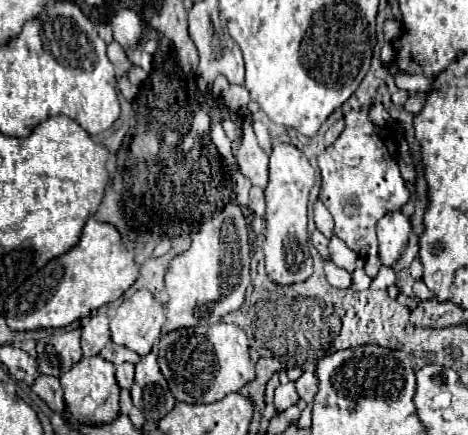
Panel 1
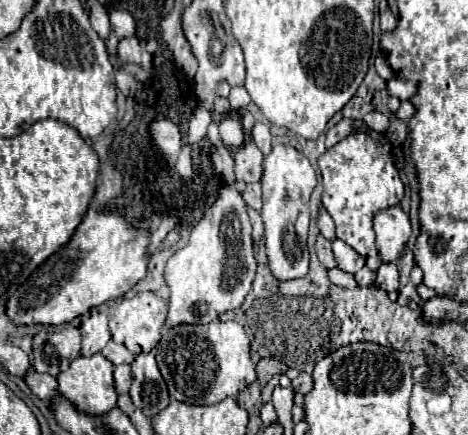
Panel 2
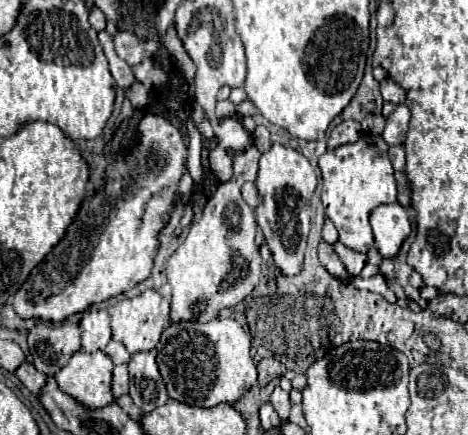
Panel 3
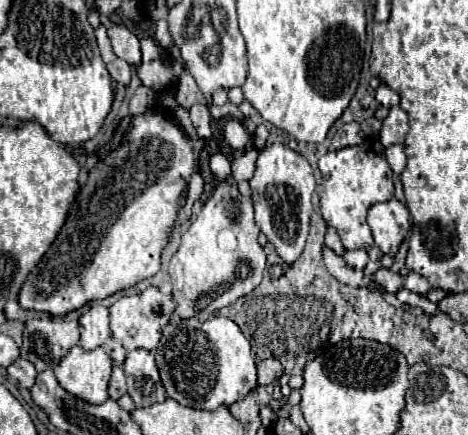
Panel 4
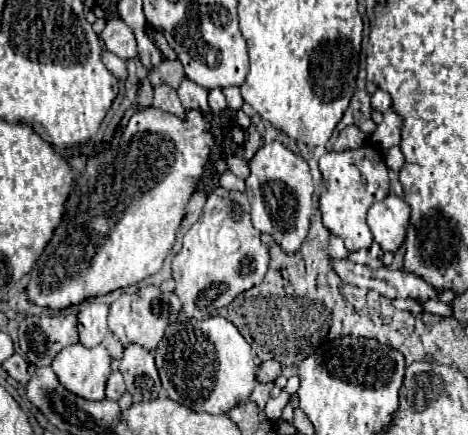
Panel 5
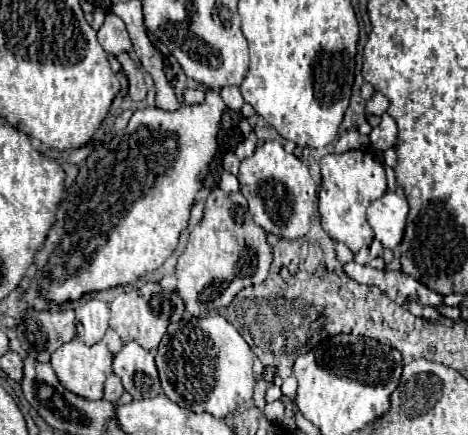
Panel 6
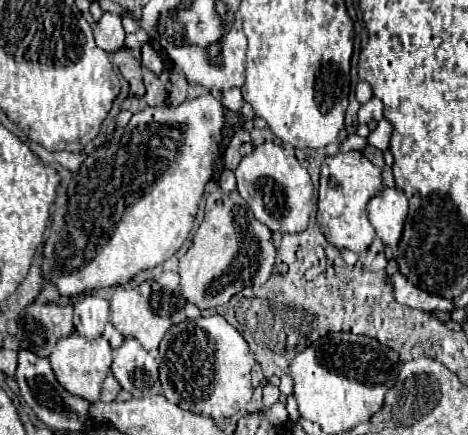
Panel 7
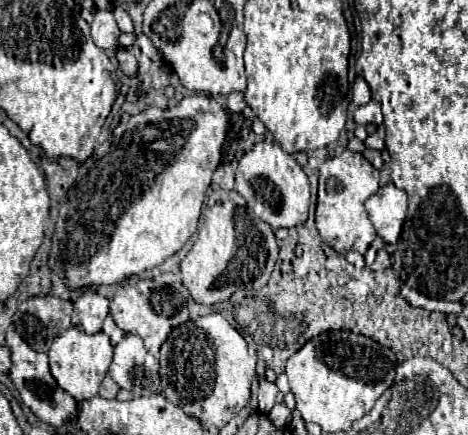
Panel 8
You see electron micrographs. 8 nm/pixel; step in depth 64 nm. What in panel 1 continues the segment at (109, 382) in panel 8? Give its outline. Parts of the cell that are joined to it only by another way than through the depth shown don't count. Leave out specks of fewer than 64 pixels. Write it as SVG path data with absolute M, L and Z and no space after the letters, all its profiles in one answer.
M120 364L116 366L116 380L120 388L130 388L134 382L134 364Z

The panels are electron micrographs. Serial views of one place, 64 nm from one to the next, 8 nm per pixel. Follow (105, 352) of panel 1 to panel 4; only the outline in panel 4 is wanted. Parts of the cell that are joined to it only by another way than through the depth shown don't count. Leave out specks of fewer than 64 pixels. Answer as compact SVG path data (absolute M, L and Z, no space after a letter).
M108 338L106 342L104 342L104 350L108 352L108 356L116 362L116 364L122 364L124 362L124 356L126 356L126 350L124 350L124 346L116 340L116 338Z

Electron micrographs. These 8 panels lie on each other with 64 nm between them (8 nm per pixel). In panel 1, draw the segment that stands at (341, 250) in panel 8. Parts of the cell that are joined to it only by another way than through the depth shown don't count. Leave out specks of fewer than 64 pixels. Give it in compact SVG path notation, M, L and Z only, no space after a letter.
M368 110L344 116L346 128L340 138L318 156L322 174L320 200L334 216L334 234L342 238L360 258L378 255L376 223L384 212L400 210L410 192L398 170L398 142L392 128L370 124Z

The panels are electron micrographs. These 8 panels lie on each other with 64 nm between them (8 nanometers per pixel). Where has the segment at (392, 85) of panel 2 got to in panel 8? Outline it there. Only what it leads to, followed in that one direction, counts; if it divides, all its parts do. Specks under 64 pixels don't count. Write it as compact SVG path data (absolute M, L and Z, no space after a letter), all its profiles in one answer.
M374 100L368 102L366 106L358 106L354 110L354 122L360 124L360 126L366 126L366 124L374 122L376 120L376 110L378 110L378 104Z

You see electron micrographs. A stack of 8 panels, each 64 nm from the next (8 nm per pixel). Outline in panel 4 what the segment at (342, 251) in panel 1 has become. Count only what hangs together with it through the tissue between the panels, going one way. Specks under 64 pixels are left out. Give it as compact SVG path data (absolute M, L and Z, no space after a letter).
M364 249L346 250L342 258L344 258L350 266L354 266L354 268L364 268L369 262L368 252Z

